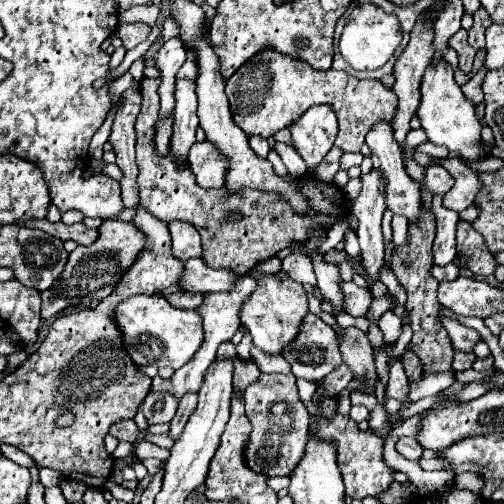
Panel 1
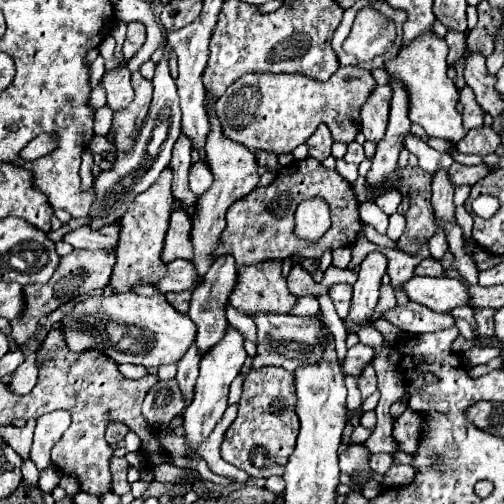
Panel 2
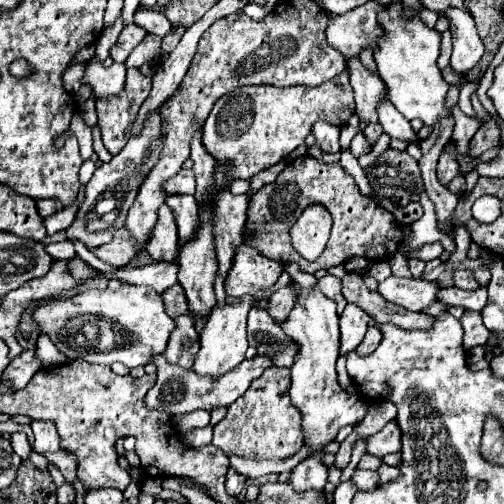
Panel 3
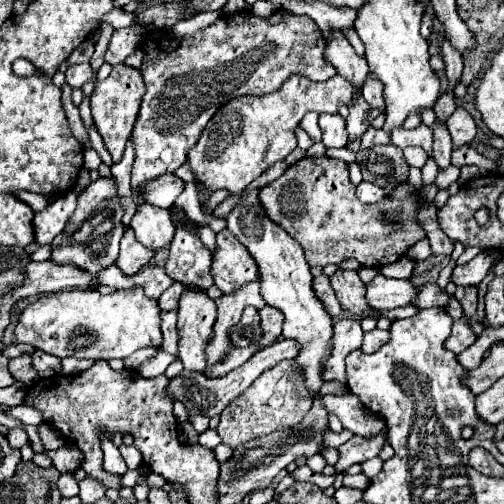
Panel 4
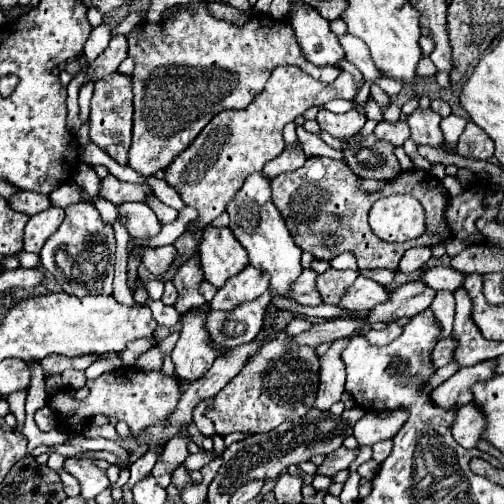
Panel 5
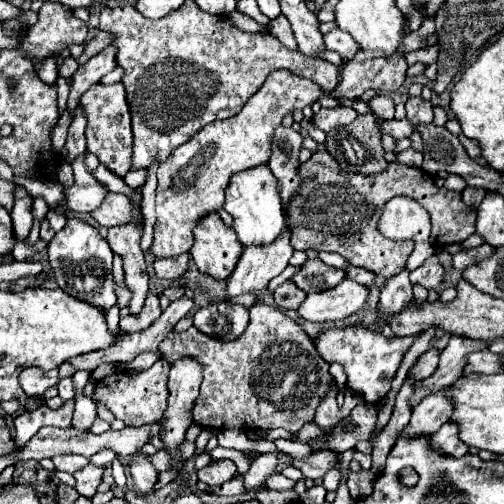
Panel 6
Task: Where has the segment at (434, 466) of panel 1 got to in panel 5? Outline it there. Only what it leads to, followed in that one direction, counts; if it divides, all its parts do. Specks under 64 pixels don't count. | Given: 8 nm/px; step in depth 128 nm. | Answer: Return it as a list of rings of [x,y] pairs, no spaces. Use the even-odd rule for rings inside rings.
[[[368,460],[368,462],[364,462],[364,464],[360,464],[358,466],[358,474],[360,474],[360,478],[368,478],[368,480],[372,480],[374,476],[376,476],[376,472],[378,472],[378,462],[376,460]]]

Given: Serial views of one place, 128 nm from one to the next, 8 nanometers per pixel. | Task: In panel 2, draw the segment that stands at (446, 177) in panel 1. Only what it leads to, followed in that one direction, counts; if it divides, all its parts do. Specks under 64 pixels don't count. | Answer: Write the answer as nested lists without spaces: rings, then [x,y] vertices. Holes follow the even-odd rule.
[[[454,162],[448,170],[448,178],[452,180],[452,186],[462,186],[462,184],[476,184],[480,178],[484,178],[488,174],[488,166],[480,164],[480,166],[462,166],[458,162]]]

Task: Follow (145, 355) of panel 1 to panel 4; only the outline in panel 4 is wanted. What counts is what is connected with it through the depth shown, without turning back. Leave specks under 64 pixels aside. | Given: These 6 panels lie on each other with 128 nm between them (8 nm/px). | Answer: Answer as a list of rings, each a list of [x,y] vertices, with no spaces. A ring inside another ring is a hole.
[[[142,288],[114,290],[104,296],[98,290],[68,290],[42,296],[24,308],[16,326],[16,342],[32,344],[58,358],[112,360],[128,358],[140,348],[160,348],[160,308],[156,300],[144,296]]]

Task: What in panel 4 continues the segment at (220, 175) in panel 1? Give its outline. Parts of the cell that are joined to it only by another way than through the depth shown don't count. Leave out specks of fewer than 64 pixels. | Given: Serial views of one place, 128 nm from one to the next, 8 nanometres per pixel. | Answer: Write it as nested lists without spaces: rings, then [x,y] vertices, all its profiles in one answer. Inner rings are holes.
[[[164,174],[164,176],[158,176],[156,180],[150,180],[148,184],[144,184],[142,192],[144,192],[144,198],[148,200],[148,204],[160,206],[160,208],[172,208],[174,200],[184,190],[184,184],[186,182],[180,180],[178,176]]]

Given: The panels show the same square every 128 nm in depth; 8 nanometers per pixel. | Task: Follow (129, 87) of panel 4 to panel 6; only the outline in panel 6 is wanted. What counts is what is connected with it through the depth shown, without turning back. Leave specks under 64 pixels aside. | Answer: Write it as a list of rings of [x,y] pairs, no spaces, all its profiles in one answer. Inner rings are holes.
[[[96,84],[92,86],[82,98],[80,104],[84,106],[84,112],[88,116],[86,126],[86,140],[88,140],[88,152],[96,154],[98,160],[108,166],[114,174],[126,176],[126,172],[132,168],[132,126],[130,126],[130,110],[126,102],[124,84]]]

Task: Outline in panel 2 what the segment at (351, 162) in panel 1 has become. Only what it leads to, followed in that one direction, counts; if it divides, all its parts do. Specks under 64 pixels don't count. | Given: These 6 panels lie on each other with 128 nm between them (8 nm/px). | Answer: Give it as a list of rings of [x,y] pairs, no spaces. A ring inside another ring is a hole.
[[[352,142],[348,144],[348,152],[344,156],[344,162],[354,162],[354,164],[360,164],[364,160],[364,148],[358,144],[358,142]]]

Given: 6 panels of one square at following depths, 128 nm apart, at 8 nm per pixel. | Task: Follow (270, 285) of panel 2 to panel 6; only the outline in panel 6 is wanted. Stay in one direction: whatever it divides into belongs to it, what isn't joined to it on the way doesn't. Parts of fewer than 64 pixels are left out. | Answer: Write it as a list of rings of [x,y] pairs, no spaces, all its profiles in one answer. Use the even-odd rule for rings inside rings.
[[[218,214],[204,216],[194,230],[194,246],[190,254],[202,274],[226,280],[236,268],[244,246],[238,244],[236,232],[228,228]]]

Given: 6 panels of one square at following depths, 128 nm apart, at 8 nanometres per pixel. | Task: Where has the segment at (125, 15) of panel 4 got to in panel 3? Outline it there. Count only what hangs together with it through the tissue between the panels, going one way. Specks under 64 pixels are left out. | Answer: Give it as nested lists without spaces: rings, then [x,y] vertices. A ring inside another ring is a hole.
[[[140,8],[136,14],[134,14],[134,22],[142,28],[146,28],[148,32],[152,34],[158,34],[158,36],[166,36],[172,32],[172,24],[168,22],[168,18],[164,18],[162,12],[156,12],[156,10],[146,10],[146,8]]]

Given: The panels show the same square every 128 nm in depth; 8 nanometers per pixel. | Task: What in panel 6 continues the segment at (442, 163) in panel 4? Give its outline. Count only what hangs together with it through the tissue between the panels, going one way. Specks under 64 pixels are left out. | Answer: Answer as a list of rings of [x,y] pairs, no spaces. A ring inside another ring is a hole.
[[[408,98],[406,102],[406,118],[414,124],[414,128],[418,130],[420,124],[428,124],[432,122],[434,114],[432,114],[432,104],[422,100],[422,98]]]

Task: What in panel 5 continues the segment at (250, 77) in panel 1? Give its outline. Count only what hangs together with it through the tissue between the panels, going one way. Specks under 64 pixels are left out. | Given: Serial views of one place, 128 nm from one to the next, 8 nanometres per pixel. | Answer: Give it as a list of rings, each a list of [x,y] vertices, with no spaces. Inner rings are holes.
[[[280,66],[272,72],[264,92],[256,96],[252,104],[248,104],[248,108],[228,110],[220,112],[220,116],[214,116],[208,128],[204,128],[204,132],[196,136],[186,152],[180,152],[180,156],[176,156],[176,160],[168,166],[166,182],[170,186],[176,186],[182,200],[200,212],[200,216],[196,218],[196,226],[204,228],[226,210],[228,200],[236,196],[236,192],[244,186],[244,180],[252,172],[260,172],[268,160],[274,160],[284,152],[286,144],[282,138],[282,130],[288,122],[292,122],[296,116],[304,114],[312,106],[322,108],[330,100],[352,100],[354,96],[354,78],[344,70],[334,82],[324,84],[312,80],[312,76],[300,72],[300,68],[296,66]]]

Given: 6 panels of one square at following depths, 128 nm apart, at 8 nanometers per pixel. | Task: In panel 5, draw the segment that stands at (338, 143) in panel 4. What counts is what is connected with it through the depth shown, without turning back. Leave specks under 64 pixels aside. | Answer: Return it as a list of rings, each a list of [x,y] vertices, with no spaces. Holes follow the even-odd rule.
[[[320,110],[316,116],[316,122],[320,128],[334,138],[350,138],[354,136],[366,122],[364,114],[358,114],[356,110],[350,110],[346,114],[334,114],[330,110]]]

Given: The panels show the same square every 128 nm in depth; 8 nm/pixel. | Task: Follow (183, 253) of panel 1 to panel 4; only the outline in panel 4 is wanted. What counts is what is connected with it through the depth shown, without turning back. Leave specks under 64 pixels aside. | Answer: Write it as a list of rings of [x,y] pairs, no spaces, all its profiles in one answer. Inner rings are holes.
[[[142,204],[140,206],[140,210],[132,218],[132,230],[136,232],[136,240],[140,244],[144,244],[146,248],[152,248],[152,250],[168,248],[168,244],[172,242],[172,236],[174,236],[174,224],[172,224],[170,212],[166,208],[156,208],[152,204]]]

